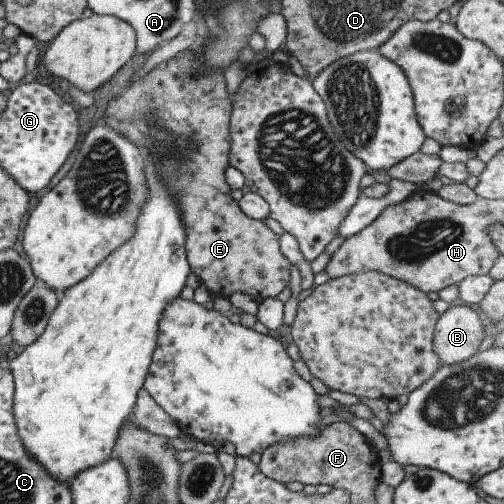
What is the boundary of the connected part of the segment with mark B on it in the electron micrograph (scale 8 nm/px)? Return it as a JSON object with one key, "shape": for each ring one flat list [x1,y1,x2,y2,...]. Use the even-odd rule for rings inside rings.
{"shape":[[457,304,439,315,434,324,432,345,443,365,473,356,486,336,482,314,474,307]]}

